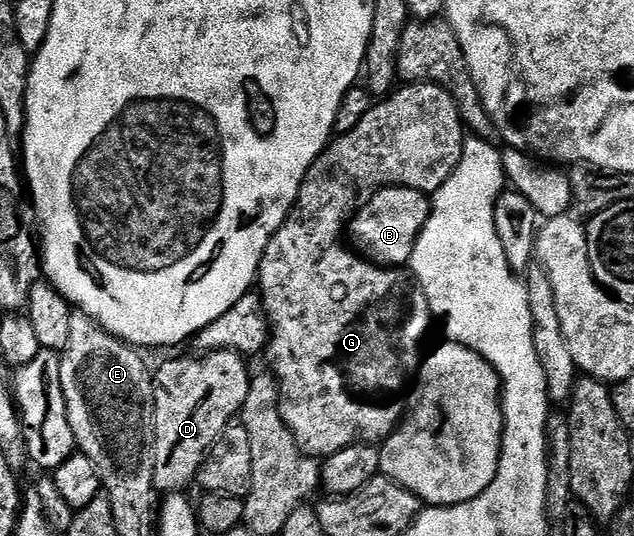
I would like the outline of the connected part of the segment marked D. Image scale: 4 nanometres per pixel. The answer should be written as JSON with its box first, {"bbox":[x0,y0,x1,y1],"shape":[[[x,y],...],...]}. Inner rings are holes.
{"bbox":[152,349,252,495],"shape":[[[221,349],[215,353],[202,353],[198,357],[178,357],[175,361],[166,361],[158,370],[152,373],[152,432],[154,434],[154,487],[159,494],[174,495],[185,487],[189,481],[193,482],[198,475],[198,469],[206,461],[206,455],[212,446],[218,442],[218,436],[221,435],[226,426],[231,424],[241,414],[244,399],[248,399],[248,391],[252,380],[252,373],[246,370],[243,354],[234,353],[230,349]]]}

